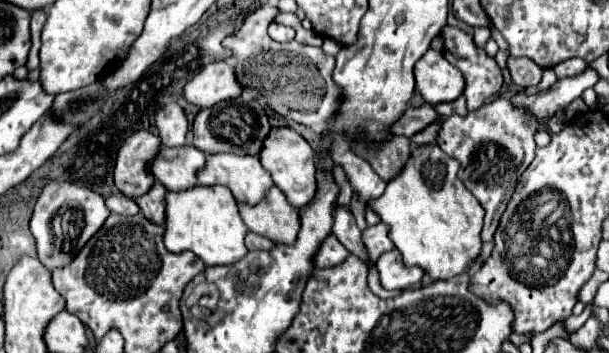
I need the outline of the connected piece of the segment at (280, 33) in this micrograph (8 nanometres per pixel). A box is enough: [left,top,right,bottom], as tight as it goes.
[269,22,295,42]

